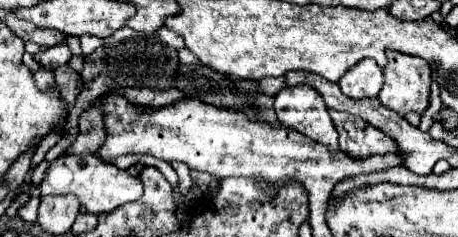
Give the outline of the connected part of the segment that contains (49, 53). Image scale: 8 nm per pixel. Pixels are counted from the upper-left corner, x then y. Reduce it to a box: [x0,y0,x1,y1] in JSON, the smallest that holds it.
[34,44,72,69]

